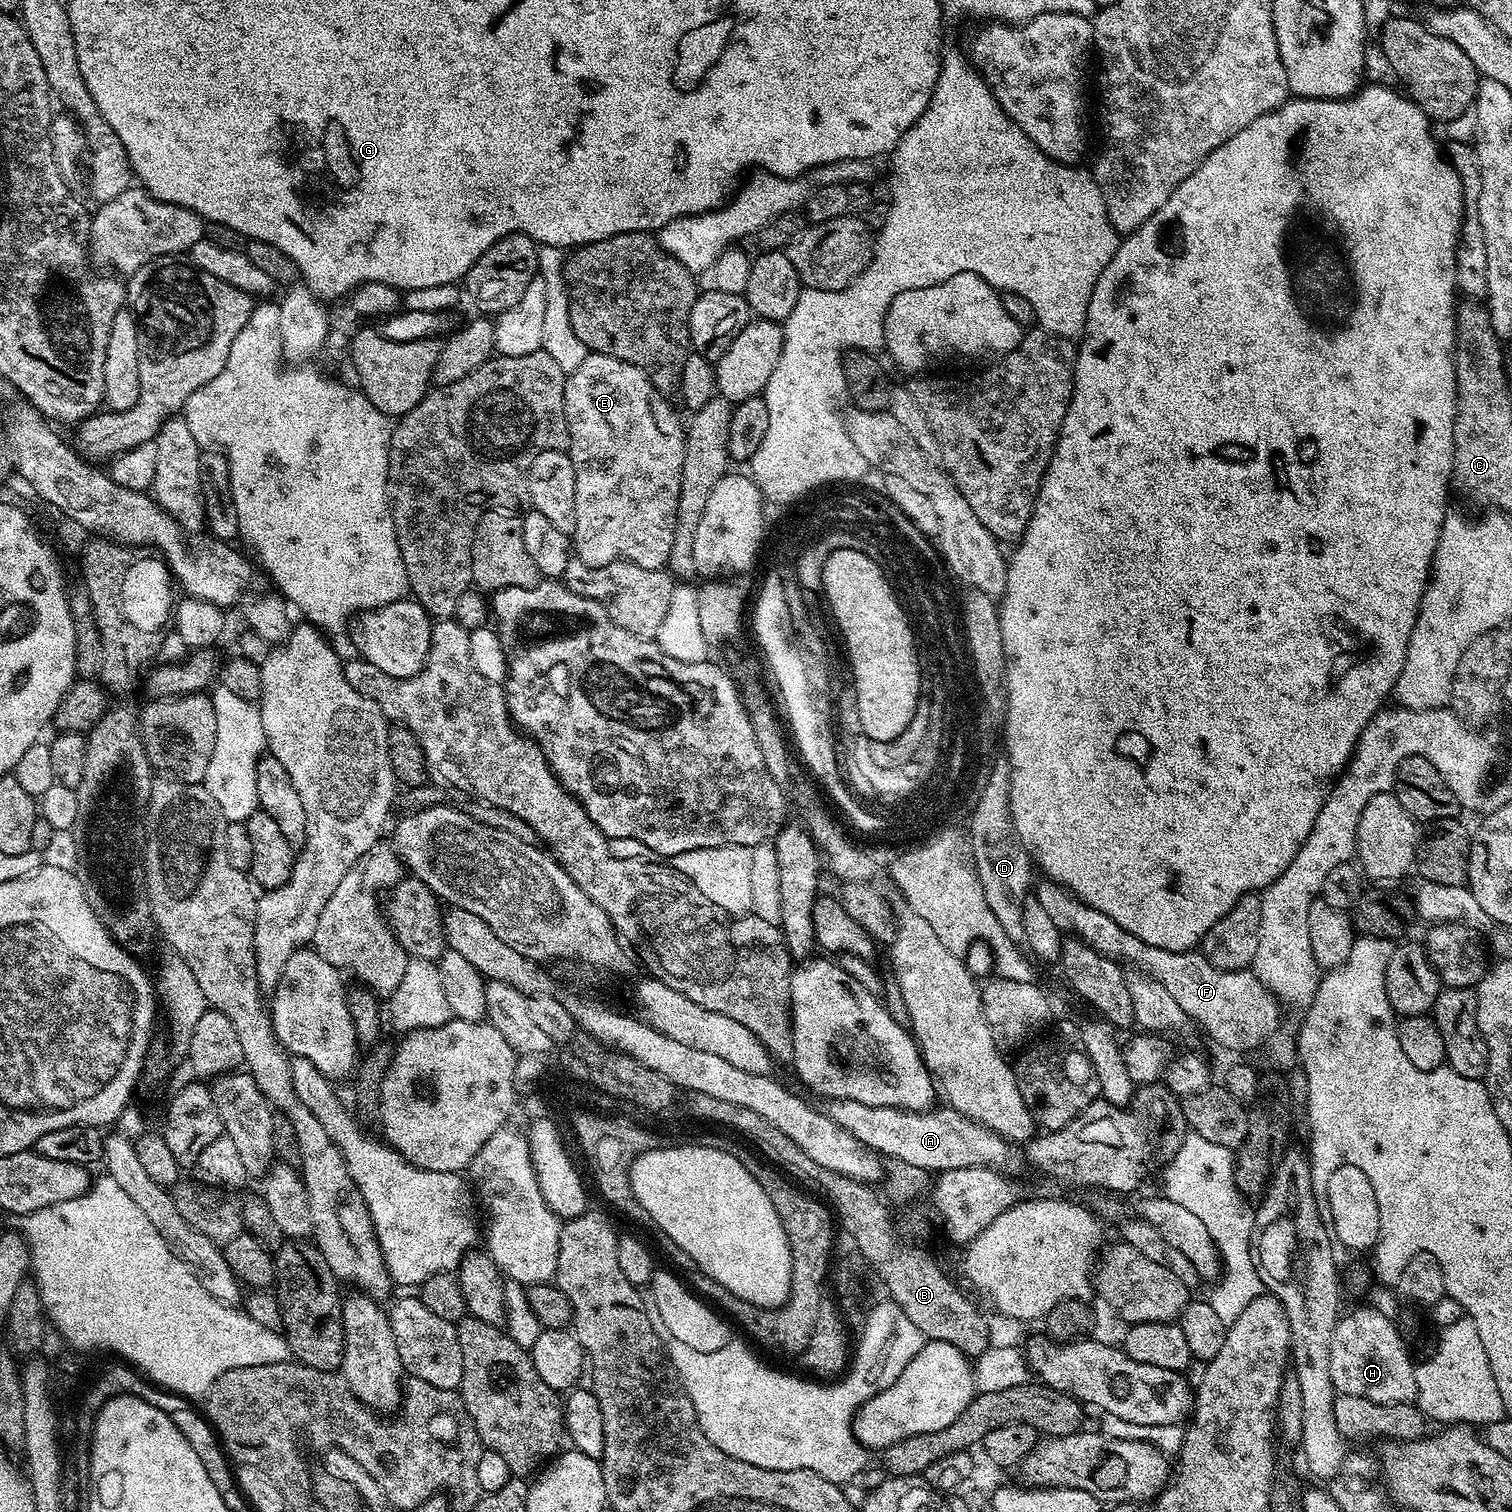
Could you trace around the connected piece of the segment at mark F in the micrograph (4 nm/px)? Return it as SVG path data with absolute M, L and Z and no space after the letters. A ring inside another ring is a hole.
M1037 879L1034 895L1061 933L1079 938L1083 944L1090 946L1090 950L1109 956L1121 966L1142 971L1166 986L1191 1023L1196 1028L1200 1027L1218 1047L1228 1052L1252 1052L1277 1031L1275 1028L1280 1024L1281 1001L1257 978L1255 972L1227 972L1215 968L1200 950L1175 952L1150 946L1122 930L1122 926L1106 918L1102 910L1094 910L1094 906L1083 904L1068 889L1061 888L1050 879Z

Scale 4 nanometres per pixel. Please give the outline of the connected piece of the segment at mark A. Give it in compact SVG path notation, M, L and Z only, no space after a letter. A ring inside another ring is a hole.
M828 1100L826 1113L834 1123L842 1126L842 1130L846 1130L846 1134L854 1134L858 1142L881 1157L893 1156L893 1161L923 1168L932 1174L959 1167L982 1166L1000 1170L1012 1156L1009 1141L947 1106L908 1112L904 1108L866 1106L853 1100Z

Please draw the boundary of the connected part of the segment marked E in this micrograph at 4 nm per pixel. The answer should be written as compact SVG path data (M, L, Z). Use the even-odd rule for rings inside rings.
M590 354L578 366L578 370L567 373L564 382L564 401L566 402L566 422L570 430L570 446L568 457L574 462L574 530L570 537L574 545L575 559L586 562L590 566L606 566L615 560L629 560L638 566L646 566L646 570L664 568L670 558L670 550L674 543L676 515L678 514L679 486L682 479L682 460L685 439L685 425L678 413L672 409L667 395L657 390L646 378L638 366L613 356Z

